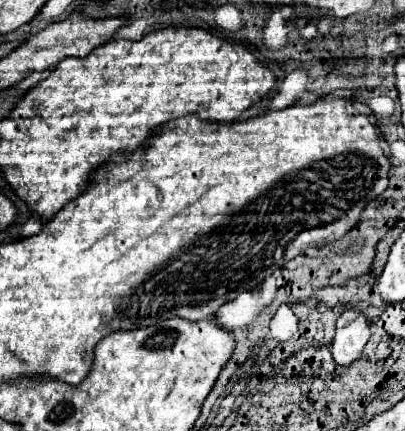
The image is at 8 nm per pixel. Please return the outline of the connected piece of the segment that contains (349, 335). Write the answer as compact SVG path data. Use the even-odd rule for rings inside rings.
M345 311L337 319L337 333L331 345L335 363L341 367L349 367L353 361L357 361L369 337L371 331L365 323L365 317L359 311Z

